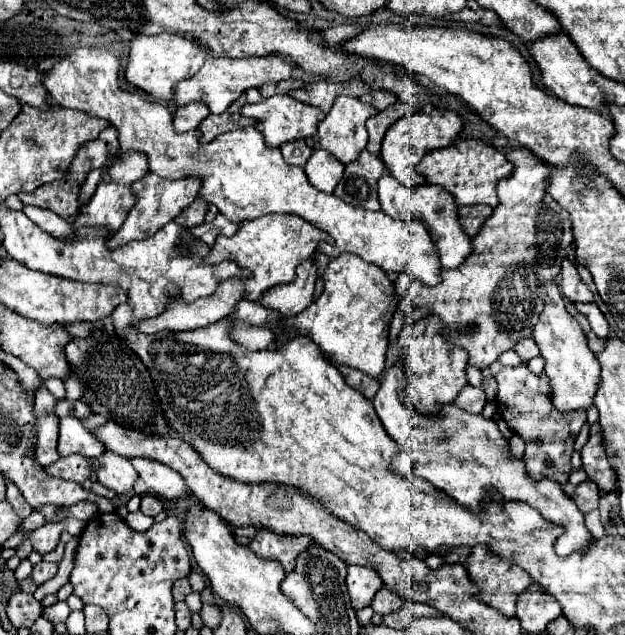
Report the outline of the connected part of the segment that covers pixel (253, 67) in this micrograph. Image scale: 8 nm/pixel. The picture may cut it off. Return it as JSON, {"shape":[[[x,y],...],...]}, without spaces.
{"shape":[[[267,55],[267,57],[245,57],[245,59],[207,59],[205,65],[199,69],[199,73],[191,79],[179,81],[175,85],[175,105],[183,107],[187,103],[199,101],[209,107],[211,113],[223,113],[243,91],[255,87],[259,89],[263,83],[279,83],[283,79],[291,77],[291,65],[285,63],[279,55]]]}

